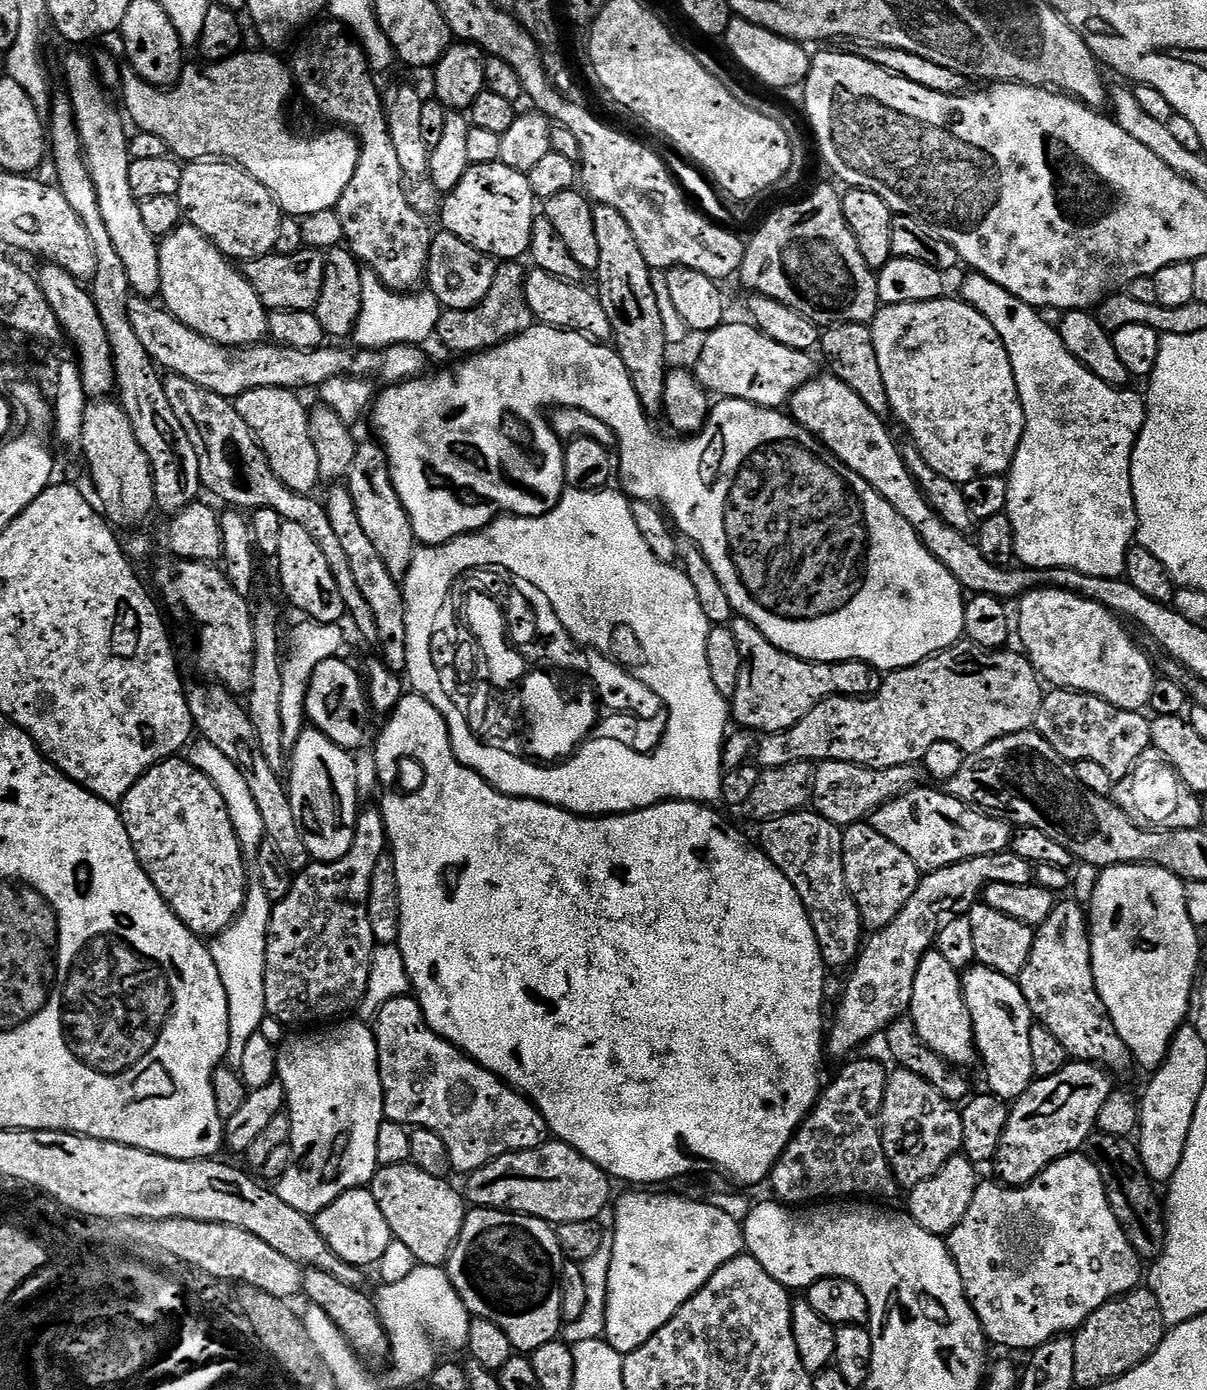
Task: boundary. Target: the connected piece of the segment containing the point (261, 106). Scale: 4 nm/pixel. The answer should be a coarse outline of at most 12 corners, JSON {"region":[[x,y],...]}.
{"region":[[271,51],[122,72],[123,111],[181,161],[219,158],[281,213],[333,210],[360,141],[295,136]]}

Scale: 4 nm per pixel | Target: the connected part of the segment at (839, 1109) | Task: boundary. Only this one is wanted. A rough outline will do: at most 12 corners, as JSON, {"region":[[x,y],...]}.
{"region":[[848,1064],[772,1168],[789,1206],[892,1200],[889,1069]]}

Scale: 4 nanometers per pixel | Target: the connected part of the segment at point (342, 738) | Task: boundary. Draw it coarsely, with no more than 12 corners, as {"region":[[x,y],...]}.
{"region":[[343,658],[309,680],[305,717],[340,748],[365,743],[362,676]]}

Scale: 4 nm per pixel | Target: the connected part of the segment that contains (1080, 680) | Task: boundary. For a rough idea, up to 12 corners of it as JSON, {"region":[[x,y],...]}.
{"region":[[1060,588],[1019,597],[1047,683],[1144,712],[1158,672],[1109,608]]}

